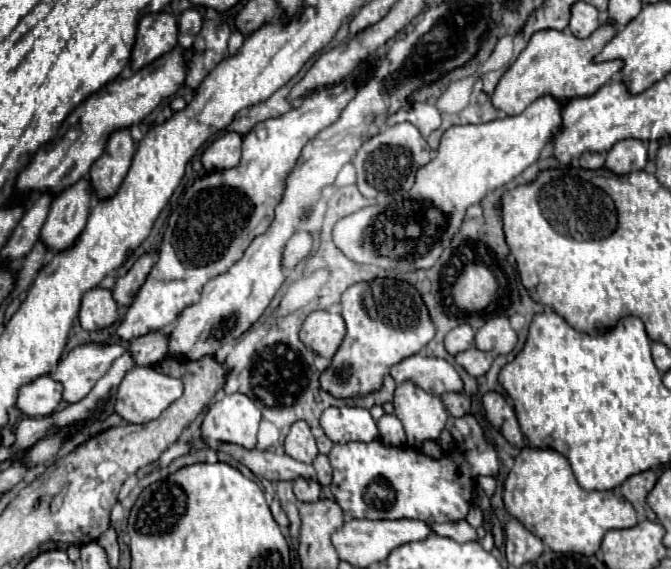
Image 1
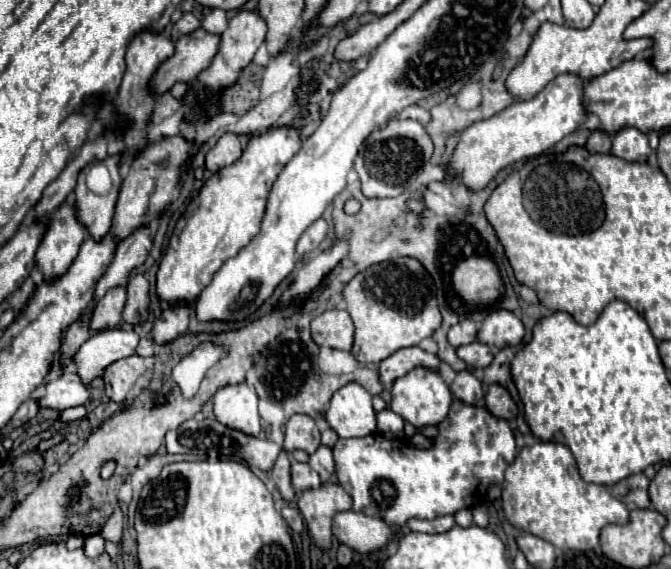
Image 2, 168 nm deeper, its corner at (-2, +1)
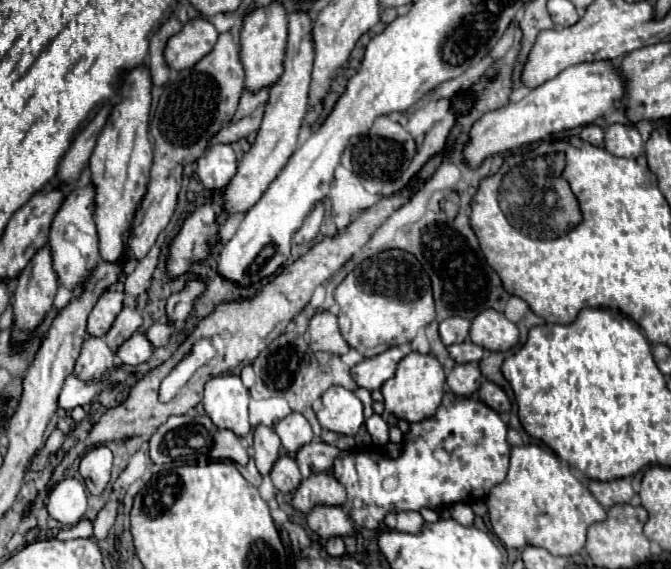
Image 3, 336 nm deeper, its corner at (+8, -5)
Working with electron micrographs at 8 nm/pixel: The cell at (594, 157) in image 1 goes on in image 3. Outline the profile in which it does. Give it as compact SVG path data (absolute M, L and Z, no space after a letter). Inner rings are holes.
M588 124L588 126L582 128L580 138L590 142L590 144L594 144L594 146L602 146L602 142L604 142L604 128L600 128L596 124Z

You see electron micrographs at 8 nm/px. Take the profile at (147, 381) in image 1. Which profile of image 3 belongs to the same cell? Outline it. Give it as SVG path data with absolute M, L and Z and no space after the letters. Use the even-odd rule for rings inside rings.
M88 336L82 344L80 356L76 360L76 368L74 374L82 380L98 380L100 372L114 368L114 354L112 350L106 346L104 338L94 338Z

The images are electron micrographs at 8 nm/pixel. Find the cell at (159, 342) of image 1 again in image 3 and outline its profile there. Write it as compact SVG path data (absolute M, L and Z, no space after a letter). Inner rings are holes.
M200 278L188 280L180 292L176 292L168 298L168 304L166 304L168 320L182 324L190 316L190 312L194 310L194 302L198 296L204 294L204 290L206 290L204 280L200 280Z

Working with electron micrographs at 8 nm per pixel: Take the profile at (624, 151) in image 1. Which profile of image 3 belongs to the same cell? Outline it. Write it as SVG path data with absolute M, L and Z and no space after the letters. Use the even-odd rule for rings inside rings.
M612 124L606 128L604 148L620 158L638 158L644 150L640 132L632 124Z

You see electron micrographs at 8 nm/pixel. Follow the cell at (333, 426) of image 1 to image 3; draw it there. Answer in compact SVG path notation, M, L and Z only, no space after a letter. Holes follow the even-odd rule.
M332 386L322 394L322 408L316 412L322 428L354 436L364 424L364 406L354 392Z

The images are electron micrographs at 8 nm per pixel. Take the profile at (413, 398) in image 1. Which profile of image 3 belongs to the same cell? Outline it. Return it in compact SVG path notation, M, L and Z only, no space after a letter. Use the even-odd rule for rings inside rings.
M420 352L406 354L398 362L394 376L382 386L386 414L394 414L396 418L404 418L408 422L420 422L432 416L438 404L442 402L444 384L446 384L444 368L432 354L420 354Z

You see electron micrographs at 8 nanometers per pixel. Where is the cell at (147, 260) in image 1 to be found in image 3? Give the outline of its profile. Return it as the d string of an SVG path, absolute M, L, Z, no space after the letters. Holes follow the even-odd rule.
M124 306L124 310L118 314L118 318L114 320L112 328L108 330L108 334L104 336L106 344L110 346L112 352L116 352L120 348L122 342L126 342L142 324L142 316L134 306Z

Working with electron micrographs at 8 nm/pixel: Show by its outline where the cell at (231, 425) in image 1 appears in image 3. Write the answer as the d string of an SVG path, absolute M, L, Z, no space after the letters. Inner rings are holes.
M216 376L206 382L204 410L218 428L232 430L238 436L246 436L252 426L248 422L250 394L240 376Z

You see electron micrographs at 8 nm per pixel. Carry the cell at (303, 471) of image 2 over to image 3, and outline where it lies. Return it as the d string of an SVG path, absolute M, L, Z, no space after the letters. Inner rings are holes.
M282 454L282 456L274 462L274 466L272 466L272 470L270 470L270 480L272 480L272 484L274 484L280 492L284 492L284 494L296 490L298 484L302 482L302 476L300 476L300 470L298 470L294 458L288 456L288 454Z

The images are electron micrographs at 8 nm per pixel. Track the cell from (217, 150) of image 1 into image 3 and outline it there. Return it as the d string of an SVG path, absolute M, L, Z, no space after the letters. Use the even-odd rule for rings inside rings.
M214 144L202 158L198 158L196 174L206 190L224 190L236 174L236 166L236 154L228 144Z

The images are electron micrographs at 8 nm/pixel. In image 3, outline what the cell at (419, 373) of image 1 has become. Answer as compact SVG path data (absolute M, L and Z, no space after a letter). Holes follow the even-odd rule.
M394 346L394 348L388 348L386 352L382 352L378 356L360 360L356 366L350 368L350 374L358 386L372 392L372 390L380 388L388 378L394 376L396 366L402 358L404 358L402 350L398 346Z

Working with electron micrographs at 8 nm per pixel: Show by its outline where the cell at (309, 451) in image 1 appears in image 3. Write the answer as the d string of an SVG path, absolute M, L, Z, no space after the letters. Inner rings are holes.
M290 412L286 418L282 418L280 422L276 422L274 430L280 436L284 450L290 456L294 456L304 444L308 444L308 442L314 440L312 428L310 428L308 420L300 412Z

